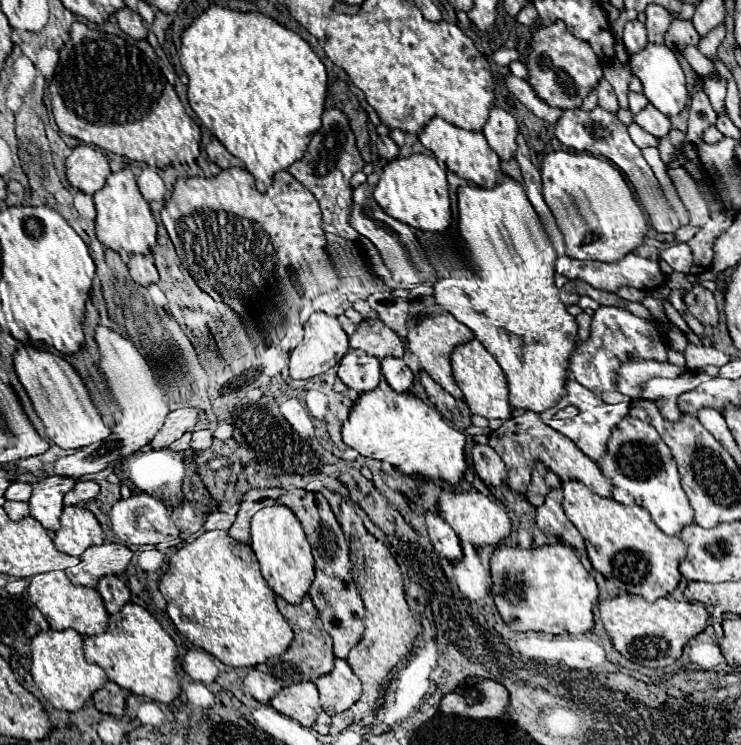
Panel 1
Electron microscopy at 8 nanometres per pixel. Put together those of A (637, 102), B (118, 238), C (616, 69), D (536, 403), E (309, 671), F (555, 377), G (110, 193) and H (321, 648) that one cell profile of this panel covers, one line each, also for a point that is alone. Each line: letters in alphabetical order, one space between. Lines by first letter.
A
B G
C
D F
E H

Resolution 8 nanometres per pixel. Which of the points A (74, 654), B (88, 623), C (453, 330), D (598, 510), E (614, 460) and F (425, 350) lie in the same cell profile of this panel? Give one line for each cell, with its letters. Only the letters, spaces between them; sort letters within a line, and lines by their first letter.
A
B
C F
D
E

